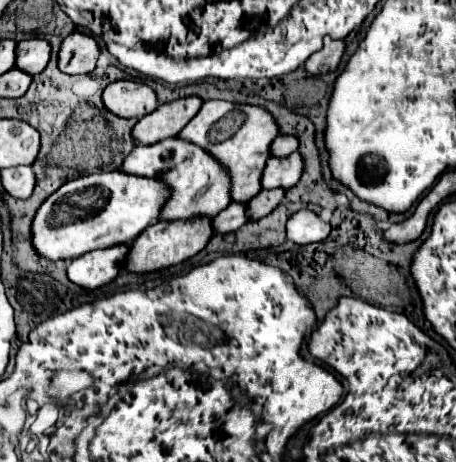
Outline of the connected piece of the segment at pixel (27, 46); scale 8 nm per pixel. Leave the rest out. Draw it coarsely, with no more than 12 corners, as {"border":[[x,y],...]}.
{"border":[[42,38],[18,42],[16,68],[40,74],[50,62],[50,44]]}

